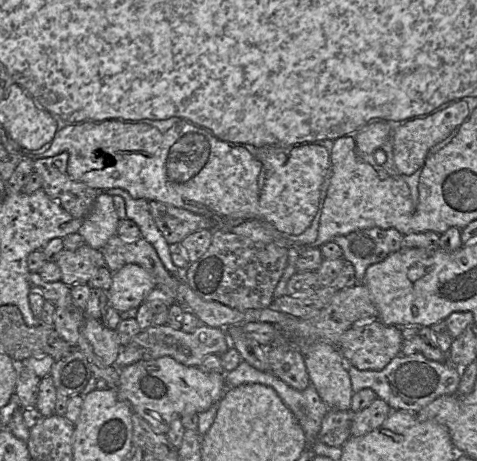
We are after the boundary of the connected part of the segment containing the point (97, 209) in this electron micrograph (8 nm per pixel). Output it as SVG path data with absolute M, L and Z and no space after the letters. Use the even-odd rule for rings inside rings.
M100 192L78 233L90 247L101 250L117 234L119 220L113 197Z

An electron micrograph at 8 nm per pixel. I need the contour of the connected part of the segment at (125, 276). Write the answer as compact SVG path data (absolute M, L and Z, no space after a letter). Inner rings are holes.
M127 264L113 273L112 285L107 291L108 306L120 313L138 308L155 287L153 277L144 268Z

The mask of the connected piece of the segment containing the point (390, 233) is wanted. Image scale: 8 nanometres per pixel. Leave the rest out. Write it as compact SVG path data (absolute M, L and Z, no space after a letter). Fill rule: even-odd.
M373 227L336 236L333 241L341 247L343 251L342 259L353 264L357 284L363 283L366 270L370 265L384 260L388 255L402 248L402 238L403 235L394 228L381 229Z

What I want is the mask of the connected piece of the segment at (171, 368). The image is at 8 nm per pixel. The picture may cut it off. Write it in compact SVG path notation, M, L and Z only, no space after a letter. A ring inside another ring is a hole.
M169 356L154 360L138 361L119 369L120 386L118 398L127 402L134 413L142 417L158 433L166 434L175 418L184 414L207 411L213 404L219 403L229 390L225 384L225 373L204 373L198 367L185 366Z

